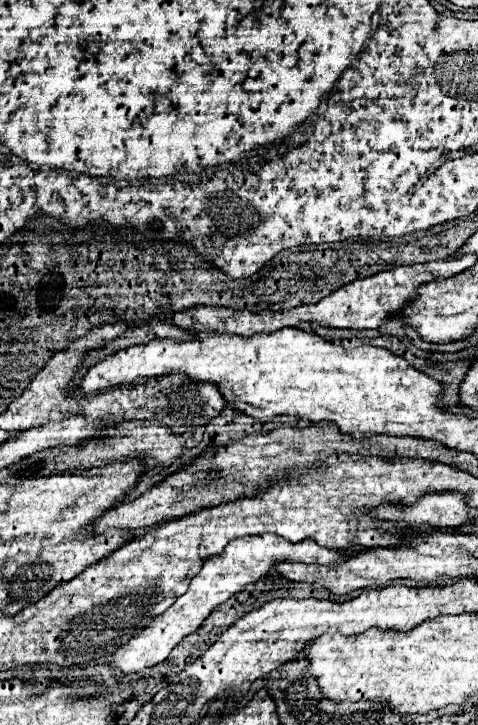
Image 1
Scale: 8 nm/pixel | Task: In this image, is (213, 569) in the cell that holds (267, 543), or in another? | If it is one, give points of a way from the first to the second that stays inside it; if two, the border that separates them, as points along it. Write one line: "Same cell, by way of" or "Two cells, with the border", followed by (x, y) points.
Same cell, by way of (229, 559), (214, 569)

